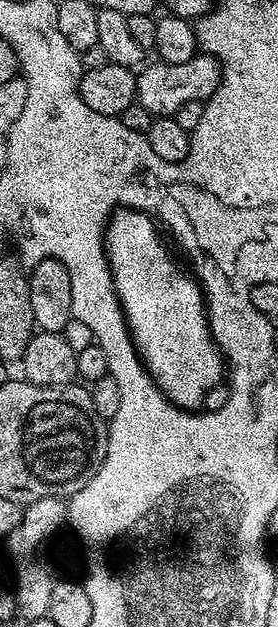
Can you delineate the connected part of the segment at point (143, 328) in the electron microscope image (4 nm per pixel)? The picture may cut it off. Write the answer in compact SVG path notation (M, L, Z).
M121 207L106 221L104 251L110 283L152 383L178 408L198 410L206 395L221 380L223 383L224 357L210 333L206 301L198 281L178 265L179 257L170 253L171 245L162 244L157 227L154 217L135 208Z

